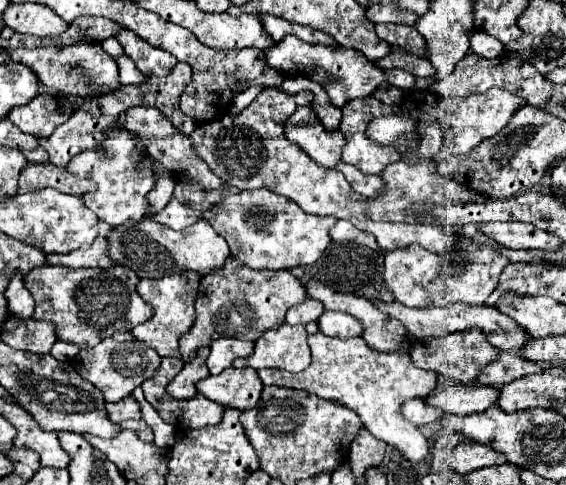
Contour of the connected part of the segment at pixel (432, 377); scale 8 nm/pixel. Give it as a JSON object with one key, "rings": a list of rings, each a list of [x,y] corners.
{"rings":[[[314,333],[308,337],[308,345],[312,351],[312,363],[302,373],[288,373],[280,369],[260,369],[258,375],[264,385],[280,385],[292,389],[304,389],[318,397],[338,401],[352,411],[358,413],[362,425],[384,443],[396,447],[404,459],[412,463],[420,463],[430,455],[428,439],[422,431],[404,421],[400,417],[400,405],[414,397],[424,397],[436,387],[436,373],[424,371],[412,365],[410,355],[378,355],[372,351],[364,339],[334,339],[322,333]]]}

